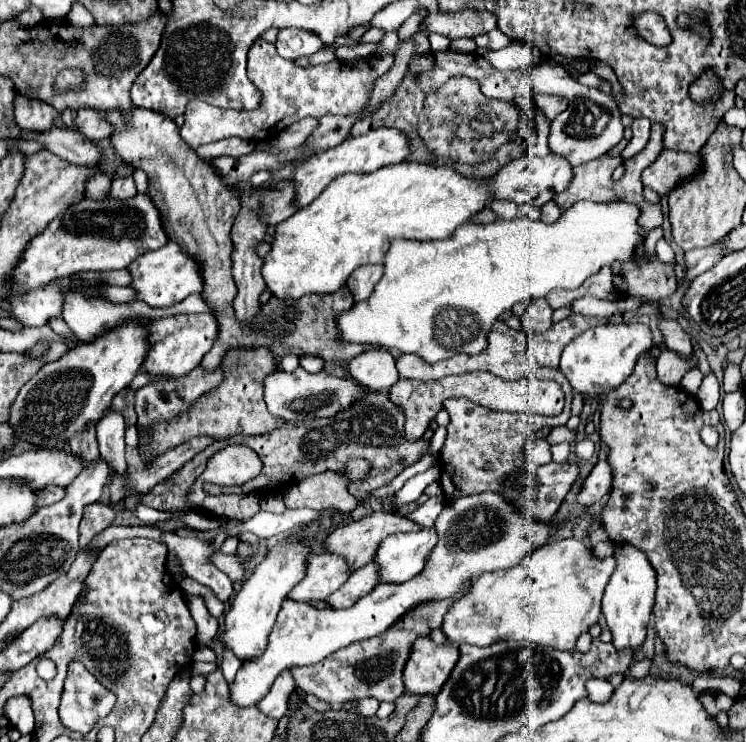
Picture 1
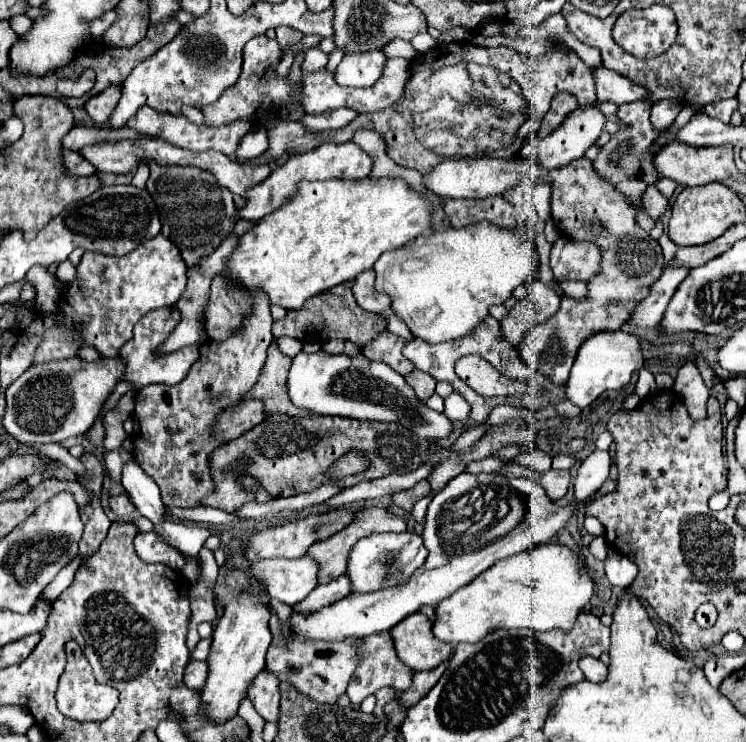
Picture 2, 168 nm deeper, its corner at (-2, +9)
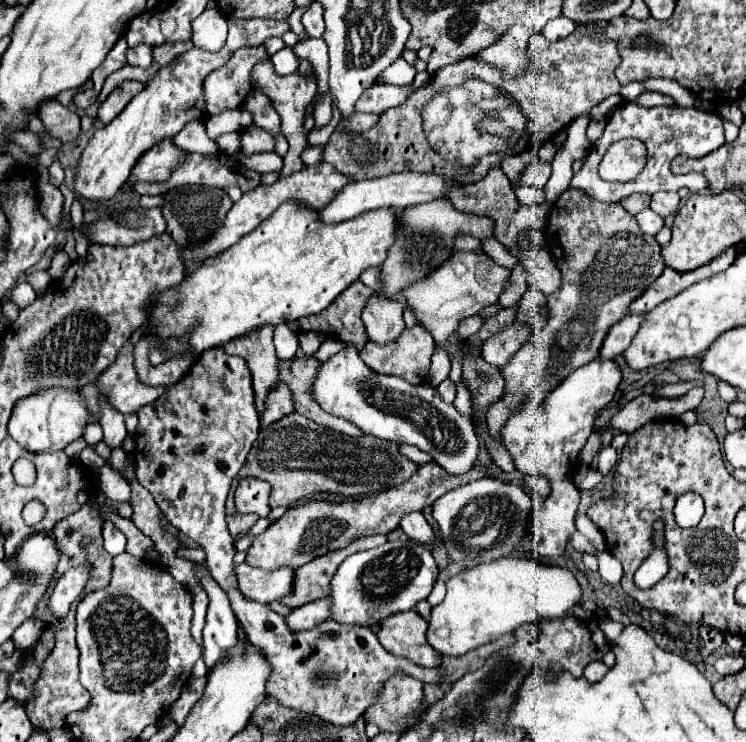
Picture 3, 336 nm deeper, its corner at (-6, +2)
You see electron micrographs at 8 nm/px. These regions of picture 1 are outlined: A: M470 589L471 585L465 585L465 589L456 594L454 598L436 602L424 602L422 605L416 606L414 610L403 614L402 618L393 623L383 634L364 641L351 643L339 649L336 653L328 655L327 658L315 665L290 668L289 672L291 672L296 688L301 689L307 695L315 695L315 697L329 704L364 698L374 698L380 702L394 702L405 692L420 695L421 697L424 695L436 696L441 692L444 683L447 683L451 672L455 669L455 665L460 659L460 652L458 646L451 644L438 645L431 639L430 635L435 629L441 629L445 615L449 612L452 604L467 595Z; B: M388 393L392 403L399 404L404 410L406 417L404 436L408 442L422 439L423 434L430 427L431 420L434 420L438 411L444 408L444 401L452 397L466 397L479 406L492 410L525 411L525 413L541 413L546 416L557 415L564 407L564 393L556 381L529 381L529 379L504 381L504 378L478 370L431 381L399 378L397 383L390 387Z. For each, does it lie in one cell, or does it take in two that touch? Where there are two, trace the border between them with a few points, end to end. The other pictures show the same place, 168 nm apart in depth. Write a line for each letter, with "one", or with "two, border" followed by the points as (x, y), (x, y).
A: two, border (429, 636), (421, 636), (412, 644), (408, 659), (402, 670), (402, 681), (406, 691)
B: one

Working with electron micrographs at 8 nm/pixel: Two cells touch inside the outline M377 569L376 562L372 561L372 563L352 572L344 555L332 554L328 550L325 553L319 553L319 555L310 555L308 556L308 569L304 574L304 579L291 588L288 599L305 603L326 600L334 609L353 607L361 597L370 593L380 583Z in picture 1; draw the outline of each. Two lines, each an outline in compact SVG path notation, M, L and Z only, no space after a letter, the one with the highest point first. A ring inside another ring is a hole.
M330 551L308 556L304 579L291 588L288 599L295 602L326 600L351 576L352 569L341 554Z
M372 561L372 563L352 572L346 583L331 594L326 602L331 604L334 609L347 609L355 606L361 597L370 593L380 583L377 569L376 562Z

